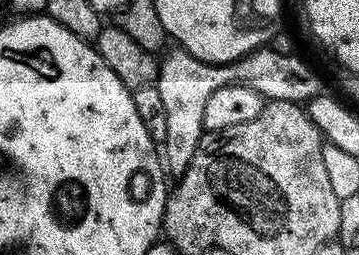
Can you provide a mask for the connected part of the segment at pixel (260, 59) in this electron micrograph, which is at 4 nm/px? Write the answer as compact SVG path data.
M179 48L170 50L159 59L154 83L158 92L162 92L162 105L166 107L166 136L162 143L162 158L169 175L184 174L190 160L194 160L194 152L206 133L202 112L206 108L206 100L210 100L210 96L214 96L218 88L249 86L273 102L286 100L301 104L307 103L309 98L321 93L322 90L315 72L296 52L283 54L271 48L261 48L252 50L237 62L225 62L222 66L216 66L213 62L198 60L185 50Z

